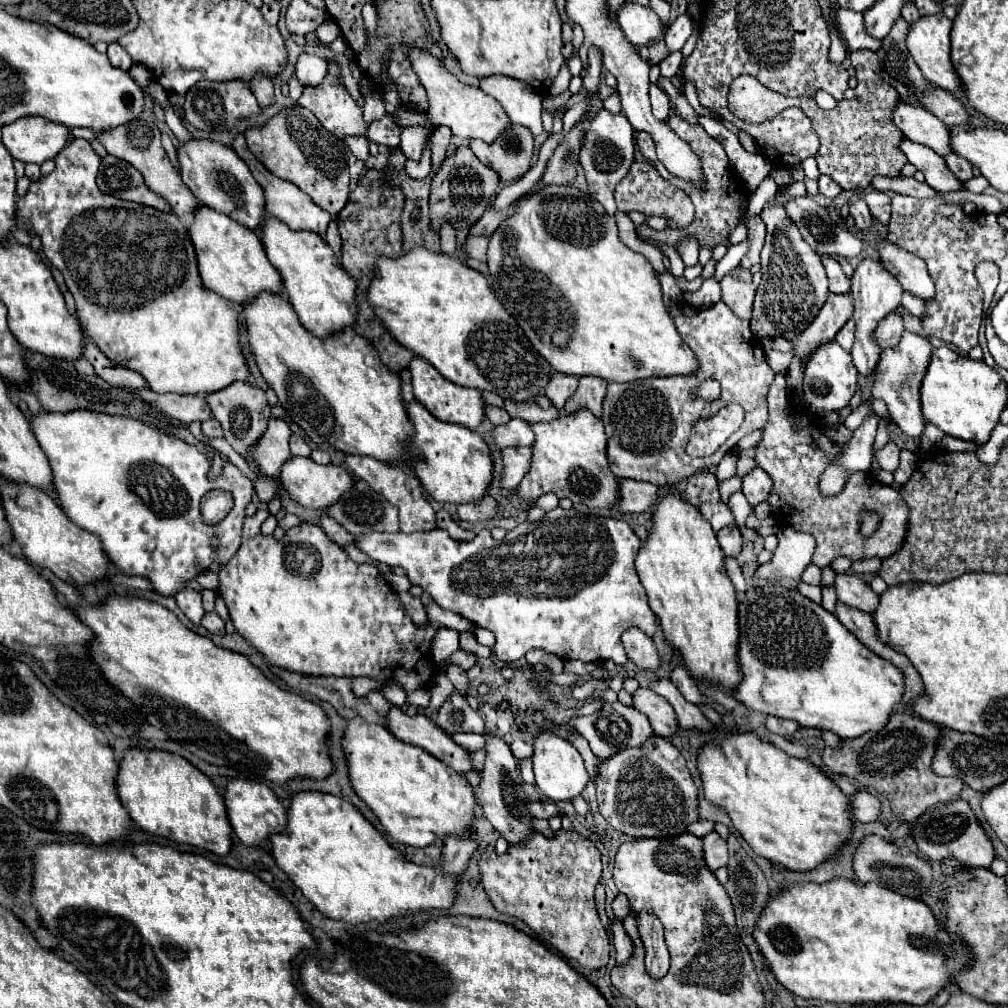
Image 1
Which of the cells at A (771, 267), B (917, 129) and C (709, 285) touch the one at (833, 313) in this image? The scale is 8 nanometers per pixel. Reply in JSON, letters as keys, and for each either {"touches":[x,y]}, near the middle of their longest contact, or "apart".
{"A":{"touches":[815,317]},"B":"apart","C":"apart"}

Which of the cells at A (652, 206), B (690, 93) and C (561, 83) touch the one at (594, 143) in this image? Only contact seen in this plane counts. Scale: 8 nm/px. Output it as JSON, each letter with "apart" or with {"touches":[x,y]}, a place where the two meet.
{"A":{"touches":[618,183]},"B":"apart","C":"apart"}

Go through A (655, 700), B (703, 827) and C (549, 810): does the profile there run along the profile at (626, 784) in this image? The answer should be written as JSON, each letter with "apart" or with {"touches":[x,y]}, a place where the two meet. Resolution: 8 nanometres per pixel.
{"A":{"touches":[661,736]},"B":{"touches":[692,823]},"C":"apart"}

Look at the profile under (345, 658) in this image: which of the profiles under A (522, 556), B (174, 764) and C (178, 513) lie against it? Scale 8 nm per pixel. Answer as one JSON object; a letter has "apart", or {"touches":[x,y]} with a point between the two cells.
{"A":{"touches":[454,610]},"B":"apart","C":{"touches":[234,554]}}

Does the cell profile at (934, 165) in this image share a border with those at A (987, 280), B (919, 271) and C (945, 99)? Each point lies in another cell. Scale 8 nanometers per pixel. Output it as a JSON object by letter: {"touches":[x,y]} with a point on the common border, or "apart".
{"A":"apart","B":"apart","C":"apart"}

